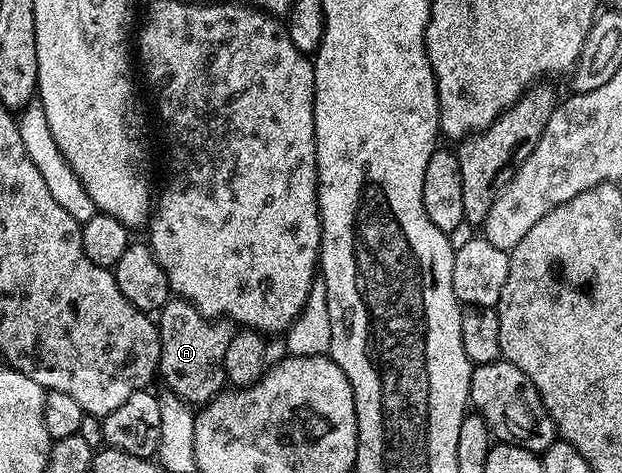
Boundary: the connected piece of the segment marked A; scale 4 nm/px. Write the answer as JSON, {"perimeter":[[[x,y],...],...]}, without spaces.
{"perimeter":[[[173,297],[159,312],[159,330],[159,375],[160,378],[165,378],[165,383],[169,386],[166,388],[190,405],[204,405],[214,396],[220,395],[227,383],[223,357],[227,357],[227,345],[233,336],[234,324],[229,321],[206,319],[200,309],[189,300]]]}

